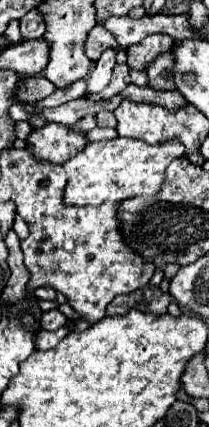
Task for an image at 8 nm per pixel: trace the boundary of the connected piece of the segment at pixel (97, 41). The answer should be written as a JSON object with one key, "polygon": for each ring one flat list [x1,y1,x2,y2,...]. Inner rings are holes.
{"polygon":[[94,27,90,31,90,39,86,41,86,55,92,59,92,61,98,61,100,55,106,51,106,49,114,49,114,51,122,51,122,47,116,43,114,35,110,35,110,31,106,31,104,27]]}

